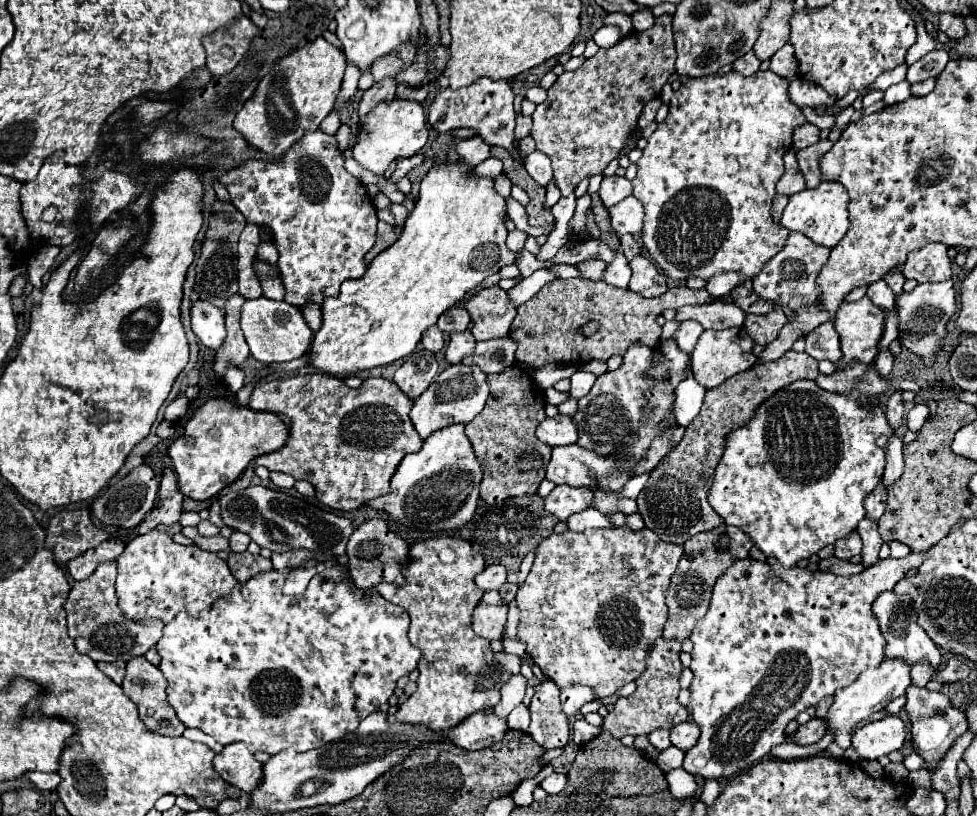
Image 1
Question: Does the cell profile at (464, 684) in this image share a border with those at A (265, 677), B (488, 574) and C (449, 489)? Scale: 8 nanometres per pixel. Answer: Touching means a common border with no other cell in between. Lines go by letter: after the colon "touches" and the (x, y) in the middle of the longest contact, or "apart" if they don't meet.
A: touches (409, 622)
B: touches (476, 583)
C: touches (434, 533)

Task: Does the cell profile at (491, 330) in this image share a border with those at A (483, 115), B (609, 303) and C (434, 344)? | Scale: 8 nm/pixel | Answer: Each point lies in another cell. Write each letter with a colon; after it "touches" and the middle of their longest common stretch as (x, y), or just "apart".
A: apart
B: touches (512, 321)
C: apart

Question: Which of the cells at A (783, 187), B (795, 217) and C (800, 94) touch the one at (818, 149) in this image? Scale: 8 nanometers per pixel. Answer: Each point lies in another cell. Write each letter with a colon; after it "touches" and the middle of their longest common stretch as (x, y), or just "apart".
A: touches (800, 170)
B: touches (815, 186)
C: apart

